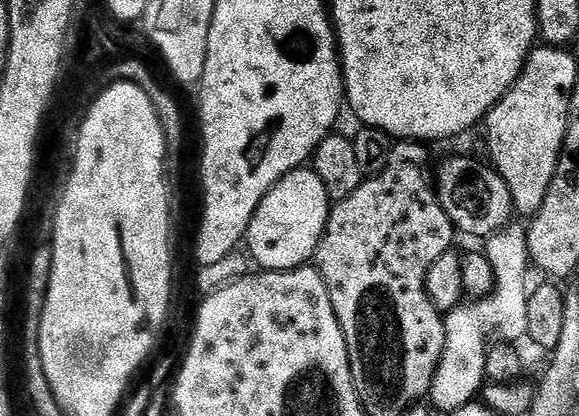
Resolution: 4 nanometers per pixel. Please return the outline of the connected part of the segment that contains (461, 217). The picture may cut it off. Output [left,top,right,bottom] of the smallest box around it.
[435,155,514,241]

